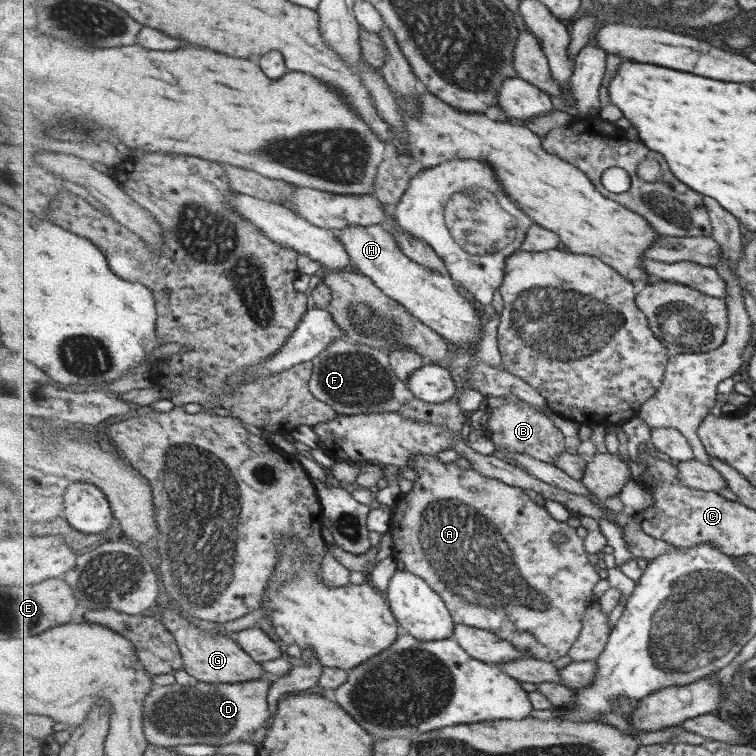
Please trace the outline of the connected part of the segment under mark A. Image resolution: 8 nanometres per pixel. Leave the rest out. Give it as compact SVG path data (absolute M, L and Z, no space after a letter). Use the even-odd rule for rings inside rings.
M419 453L415 457L413 469L417 474L417 478L413 482L414 487L407 494L402 495L393 506L394 519L392 520L392 527L388 530L393 538L393 551L398 552L395 558L400 558L405 569L424 578L443 596L443 600L451 611L456 624L493 631L495 634L499 634L501 638L515 644L519 650L530 652L539 660L553 662L557 658L567 655L581 636L585 611L598 601L594 597L593 590L597 590L597 582L601 582L601 570L598 570L598 566L595 564L595 557L585 550L585 537L580 538L577 530L573 526L569 526L567 522L555 520L547 508L533 502L531 493L520 487L501 482L500 479L485 476L473 468L461 468L455 461L445 463L441 462L435 455ZM557 532L565 532L567 535L567 544L563 547L559 547L553 542L553 534L557 534Z

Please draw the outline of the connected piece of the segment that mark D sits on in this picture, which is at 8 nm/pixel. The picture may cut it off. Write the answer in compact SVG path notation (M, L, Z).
M271 678L257 679L240 683L208 683L198 681L195 686L154 686L145 699L144 732L148 741L162 747L179 746L181 744L210 744L225 746L231 742L245 741L252 743L257 730L265 730L271 718L267 692Z

